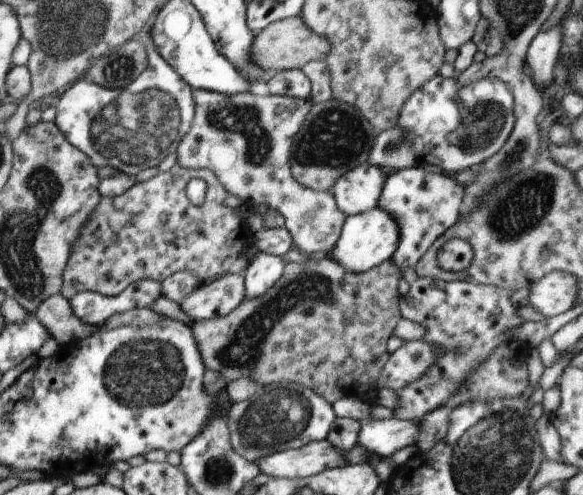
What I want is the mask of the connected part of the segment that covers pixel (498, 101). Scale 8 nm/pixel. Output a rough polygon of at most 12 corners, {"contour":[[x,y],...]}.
{"contour":[[436,74],[396,126],[415,164],[453,175],[508,142],[515,100],[499,78]]}

